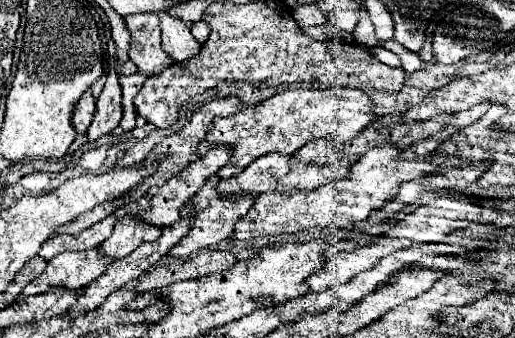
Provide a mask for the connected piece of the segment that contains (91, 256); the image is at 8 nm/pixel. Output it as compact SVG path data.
M94 246L84 252L64 250L56 258L52 258L46 270L22 290L18 300L26 298L28 294L40 294L50 286L66 286L70 290L88 286L92 280L104 274L112 262L112 258L100 254L100 246Z

